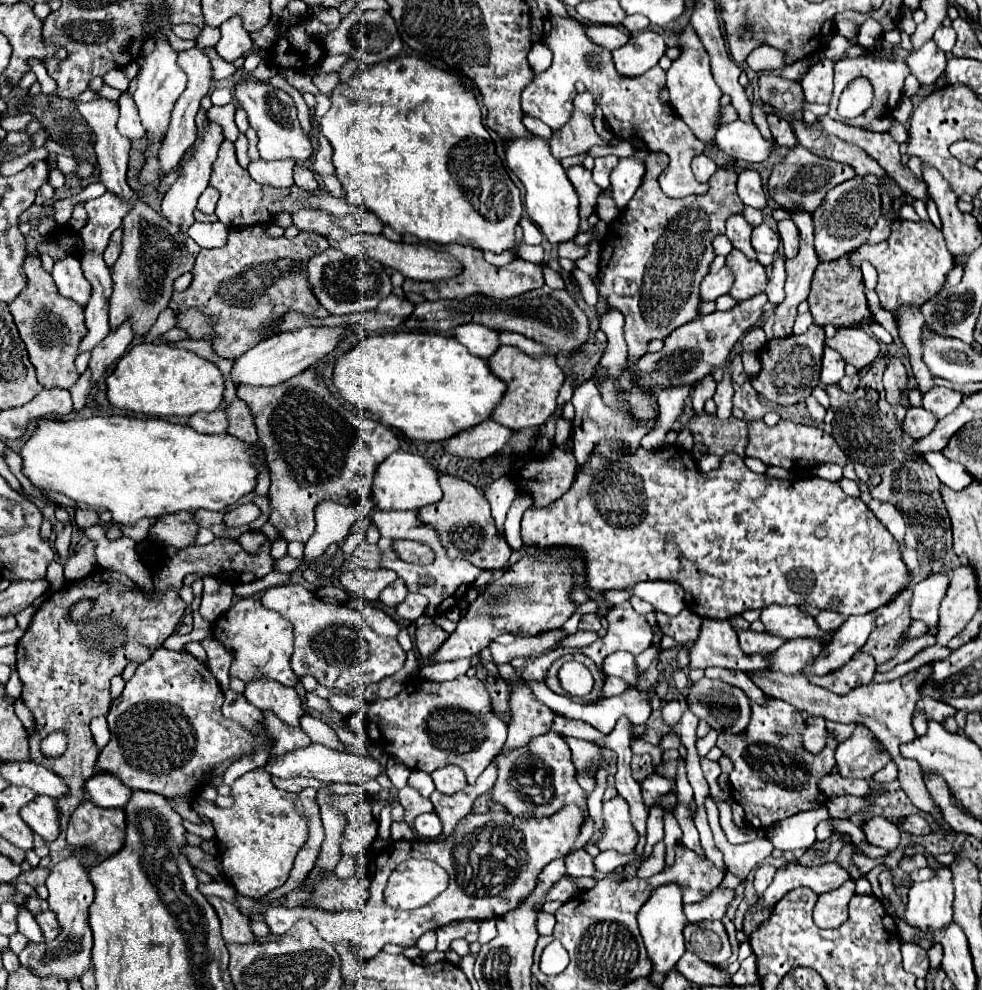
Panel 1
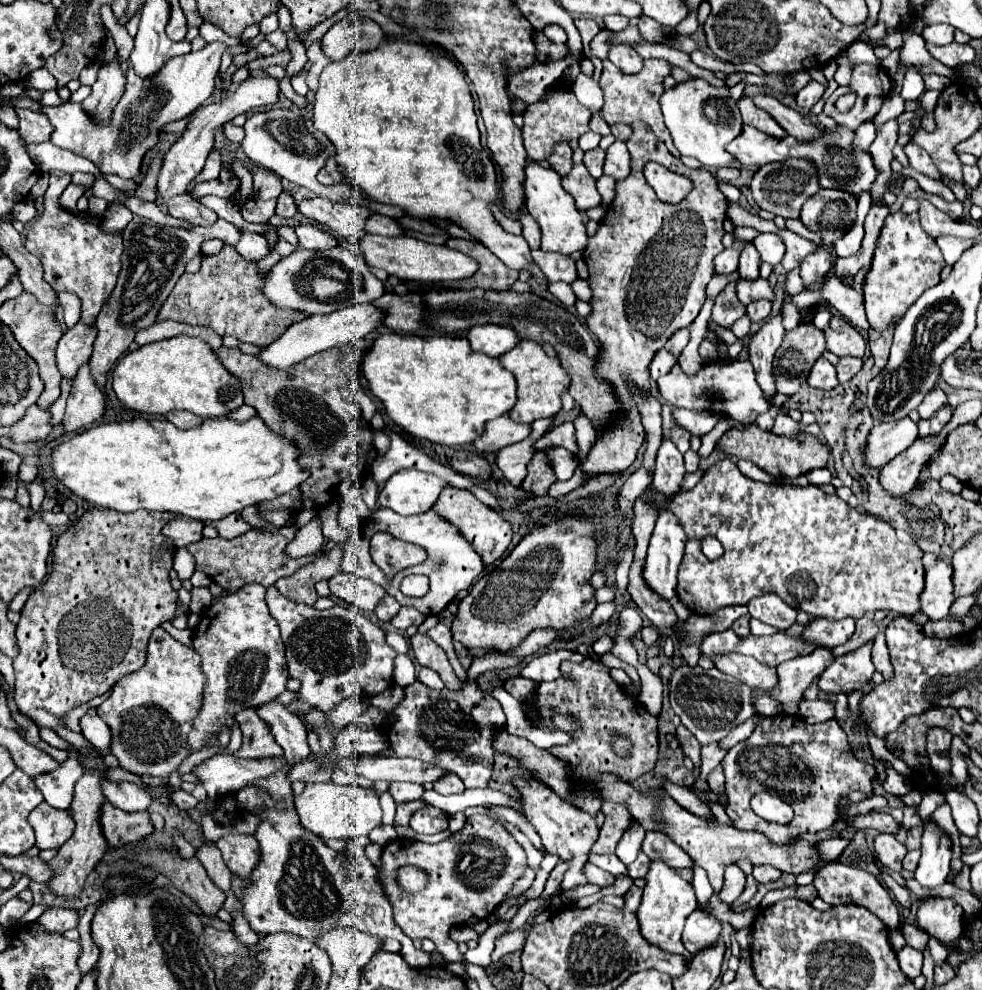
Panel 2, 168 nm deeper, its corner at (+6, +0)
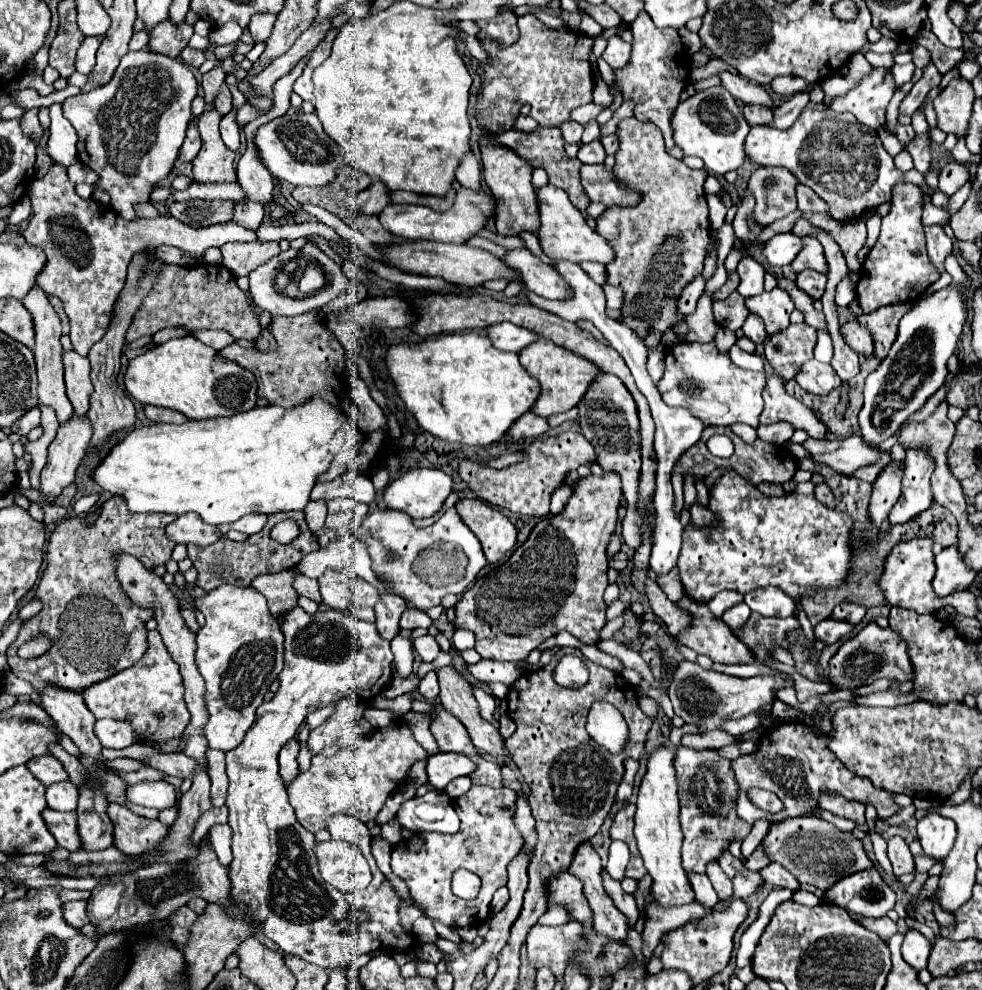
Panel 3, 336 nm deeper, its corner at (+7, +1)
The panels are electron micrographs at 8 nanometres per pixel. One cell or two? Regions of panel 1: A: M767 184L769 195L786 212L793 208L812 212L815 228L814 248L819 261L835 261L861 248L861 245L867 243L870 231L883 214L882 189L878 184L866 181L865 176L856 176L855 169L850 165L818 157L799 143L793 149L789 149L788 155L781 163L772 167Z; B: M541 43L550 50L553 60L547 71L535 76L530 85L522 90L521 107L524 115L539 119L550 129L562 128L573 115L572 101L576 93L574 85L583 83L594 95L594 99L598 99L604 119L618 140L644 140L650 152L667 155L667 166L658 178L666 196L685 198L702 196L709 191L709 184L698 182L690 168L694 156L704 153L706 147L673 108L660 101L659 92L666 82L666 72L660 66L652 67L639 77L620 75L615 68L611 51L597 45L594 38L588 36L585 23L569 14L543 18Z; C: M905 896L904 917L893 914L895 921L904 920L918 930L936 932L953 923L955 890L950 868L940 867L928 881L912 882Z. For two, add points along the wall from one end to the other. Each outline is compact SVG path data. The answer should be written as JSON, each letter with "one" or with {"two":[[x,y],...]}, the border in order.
{"A":{"two":[[857,176],[844,180],[834,186],[813,212]]},"B":"one","C":"one"}

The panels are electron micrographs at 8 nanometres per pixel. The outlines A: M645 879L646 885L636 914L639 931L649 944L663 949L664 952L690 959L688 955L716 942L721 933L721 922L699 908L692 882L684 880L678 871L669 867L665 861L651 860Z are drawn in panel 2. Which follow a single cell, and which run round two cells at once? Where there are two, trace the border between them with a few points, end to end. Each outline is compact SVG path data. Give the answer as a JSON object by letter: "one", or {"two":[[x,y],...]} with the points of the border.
{"A":{"two":[[698,908],[685,919],[680,933],[681,943],[690,954]]}}

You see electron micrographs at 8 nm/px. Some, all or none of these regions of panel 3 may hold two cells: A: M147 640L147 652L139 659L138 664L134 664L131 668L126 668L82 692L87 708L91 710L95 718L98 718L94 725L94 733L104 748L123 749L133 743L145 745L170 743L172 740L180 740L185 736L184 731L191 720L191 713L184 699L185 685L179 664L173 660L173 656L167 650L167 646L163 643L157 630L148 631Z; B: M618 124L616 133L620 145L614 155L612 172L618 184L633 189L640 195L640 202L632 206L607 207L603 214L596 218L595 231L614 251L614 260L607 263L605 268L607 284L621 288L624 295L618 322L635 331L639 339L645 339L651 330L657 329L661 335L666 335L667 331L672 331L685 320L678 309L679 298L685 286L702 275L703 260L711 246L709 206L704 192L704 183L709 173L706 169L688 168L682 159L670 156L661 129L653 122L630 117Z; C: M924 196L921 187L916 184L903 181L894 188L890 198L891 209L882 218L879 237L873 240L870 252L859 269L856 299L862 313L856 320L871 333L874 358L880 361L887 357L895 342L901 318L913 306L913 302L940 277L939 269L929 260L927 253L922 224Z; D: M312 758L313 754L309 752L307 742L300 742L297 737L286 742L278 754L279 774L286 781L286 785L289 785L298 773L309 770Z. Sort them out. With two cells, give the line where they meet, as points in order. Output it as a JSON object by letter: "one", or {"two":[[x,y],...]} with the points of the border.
{"A":{"two":[[98,719],[112,718],[126,721],[132,727],[136,742]]},"B":"one","C":{"two":[[912,303],[910,301],[890,303],[877,307],[870,313],[861,313]]},"D":{"two":[[299,741],[298,755],[296,757],[298,772]]}}

